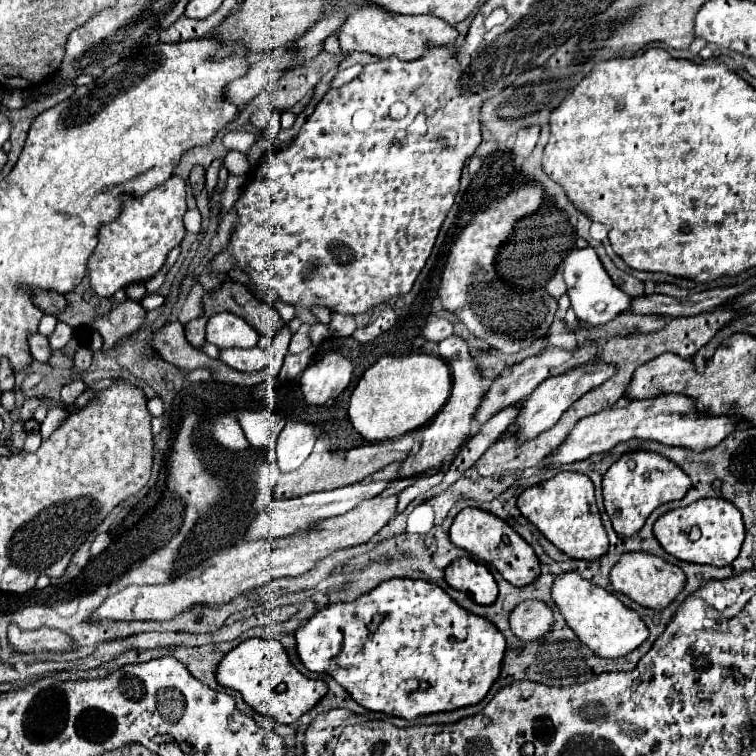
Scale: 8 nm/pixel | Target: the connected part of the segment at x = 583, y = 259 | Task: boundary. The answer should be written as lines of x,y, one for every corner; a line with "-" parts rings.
593,247
571,251
563,261
563,275
565,275
565,283
567,283
567,295
571,297
571,307
573,307
575,315
579,317
579,321
589,323
589,325
603,325
603,323
609,323
611,319
615,319
617,315
629,311
633,297
623,293
611,281
609,273
601,265

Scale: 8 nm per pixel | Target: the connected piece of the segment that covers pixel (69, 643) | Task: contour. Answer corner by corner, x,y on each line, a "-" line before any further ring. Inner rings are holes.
9,625
7,641
15,653
49,653
49,651
61,653
75,649
75,643
69,635
49,627
41,627
35,631
21,631
17,625

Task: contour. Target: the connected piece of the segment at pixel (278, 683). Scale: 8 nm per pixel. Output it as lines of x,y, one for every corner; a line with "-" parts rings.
253,637
239,643
233,651
225,655
217,669
217,681
223,687
235,689
243,695
245,703
251,705
257,713
269,715
279,723
295,723
301,715
313,709
325,695
327,685
317,679
309,679
299,673
287,657
285,647
275,639

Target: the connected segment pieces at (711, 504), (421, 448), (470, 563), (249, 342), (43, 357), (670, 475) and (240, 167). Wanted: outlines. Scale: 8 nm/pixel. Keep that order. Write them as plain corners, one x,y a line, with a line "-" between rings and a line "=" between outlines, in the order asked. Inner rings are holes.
697,501
683,509
673,509
657,519
653,531
657,541
669,555
687,563
715,565
715,567
731,565
737,559
745,537
745,525
741,513
737,511
735,505
729,505
729,501
-
693,527
701,529
699,541
691,541
689,537
=
451,335
443,341
437,343
437,353
439,357
451,367
453,373
453,391
449,401
445,403
445,407
421,429
417,429
413,433
413,447
407,453
407,459
403,461
397,479
407,479
407,477
415,477
419,473
427,473
431,469
439,469
445,463
451,463
453,457
461,451
461,447
465,445
465,441
471,437
471,423
477,411
477,405
481,403
483,395
487,393
487,387
483,387
483,375
481,371
475,367
475,361
469,357
469,349
467,343
457,337
=
471,557
455,559
445,569
445,581
453,589
469,593
469,597
473,597
473,601
479,605
493,605
499,593
497,581
493,579
491,571
=
217,313
209,317
207,341
217,345
219,349
255,347
255,339
257,339
255,329
233,313
=
37,331
31,335
31,339
33,339
33,343
29,343
29,345
31,345
31,355
33,355
37,361
47,363
49,357
51,357
51,349
49,349
47,339
45,339
41,333
37,333
=
649,451
623,455
617,463
609,467
609,471
603,477
605,511
613,521
613,529
627,537
639,533
647,517
659,505
683,499
689,489
691,489
691,481
689,475
685,475
685,471
681,471
673,461
661,457
659,453
649,453
=
229,151
225,155
225,161
223,161
225,169
231,173
231,175
247,175
249,173
249,159
245,153
239,153
239,151

